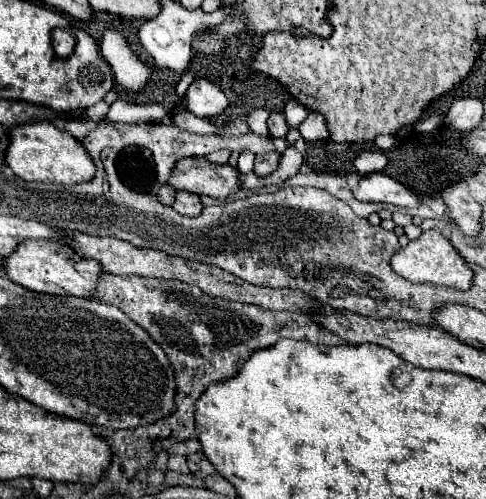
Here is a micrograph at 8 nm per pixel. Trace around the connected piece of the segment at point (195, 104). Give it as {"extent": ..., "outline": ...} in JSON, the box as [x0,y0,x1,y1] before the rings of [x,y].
{"extent":[186,80,230,118],"outline":[[[194,80],[186,92],[186,102],[188,110],[202,118],[218,116],[230,106],[228,96],[210,80]]]}

